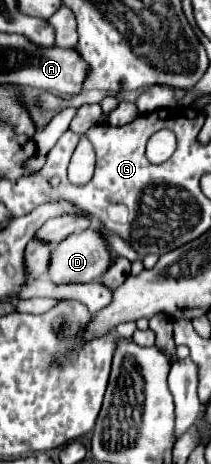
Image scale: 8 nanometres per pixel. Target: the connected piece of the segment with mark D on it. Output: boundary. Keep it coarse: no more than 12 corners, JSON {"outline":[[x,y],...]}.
{"outline":[[88,229],[60,241],[48,277],[90,283],[110,263],[102,235]]}

